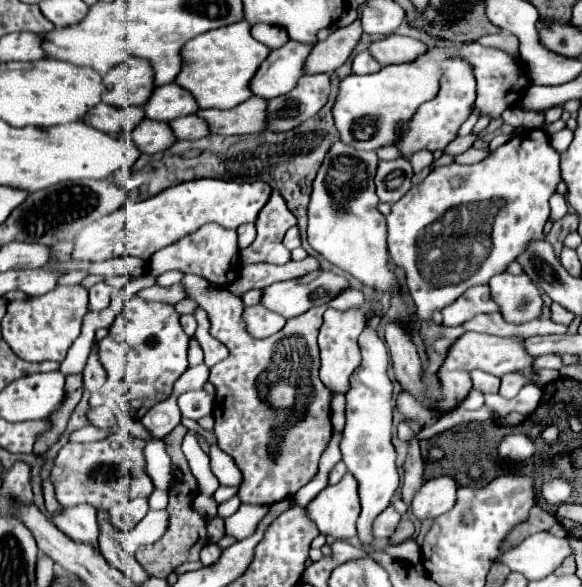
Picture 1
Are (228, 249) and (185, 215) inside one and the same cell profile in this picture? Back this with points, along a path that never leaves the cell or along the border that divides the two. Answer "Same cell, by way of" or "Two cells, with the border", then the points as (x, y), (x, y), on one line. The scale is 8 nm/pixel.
Two cells, with the border (163, 248), (175, 241), (179, 241), (183, 237), (189, 236), (207, 223), (216, 223), (222, 225), (225, 229), (237, 230)

